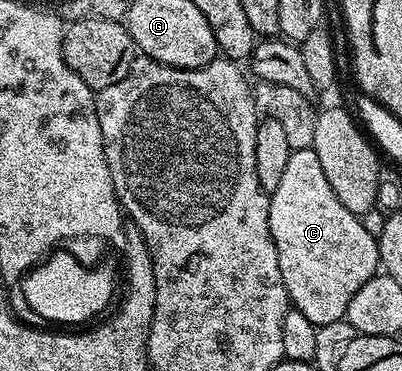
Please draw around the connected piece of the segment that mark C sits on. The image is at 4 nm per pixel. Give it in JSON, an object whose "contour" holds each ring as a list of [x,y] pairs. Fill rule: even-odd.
{"contour":[[[313,148],[295,149],[287,159],[279,187],[269,194],[269,226],[292,308],[303,311],[313,325],[341,321],[355,293],[379,273],[378,238],[367,235],[360,216],[335,199]]]}

